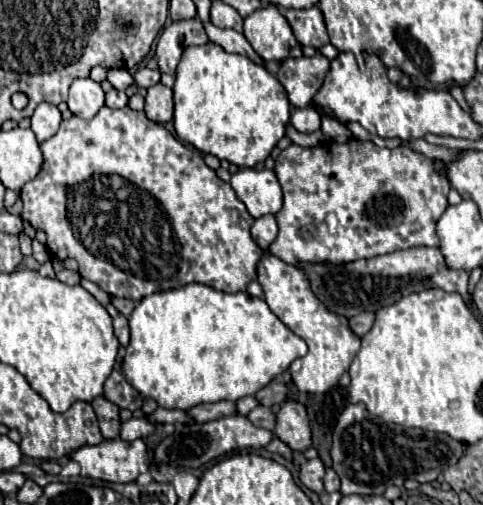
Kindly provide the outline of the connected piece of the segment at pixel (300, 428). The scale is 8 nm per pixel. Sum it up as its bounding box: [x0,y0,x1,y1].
[274,400,312,452]

